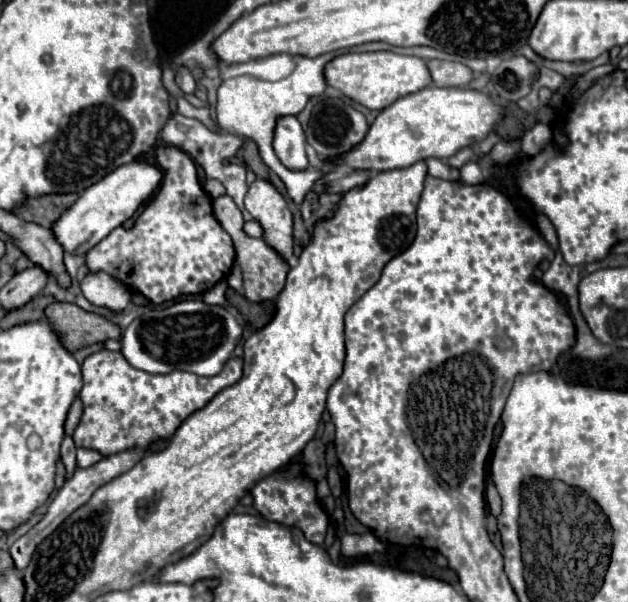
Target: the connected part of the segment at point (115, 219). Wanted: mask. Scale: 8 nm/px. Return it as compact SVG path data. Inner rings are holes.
M133 160L131 164L123 164L107 174L103 180L89 186L81 198L55 222L53 232L59 236L59 244L71 254L89 252L97 242L101 242L111 230L129 220L159 188L163 180L163 172L153 162Z

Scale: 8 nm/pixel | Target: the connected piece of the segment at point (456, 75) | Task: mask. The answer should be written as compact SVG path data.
M429 60L435 86L467 86L473 80L473 70L461 62Z

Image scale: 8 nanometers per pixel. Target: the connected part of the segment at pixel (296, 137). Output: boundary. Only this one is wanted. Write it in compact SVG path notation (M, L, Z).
M285 116L275 128L275 154L284 166L291 170L303 170L309 166L305 152L305 134L295 116Z

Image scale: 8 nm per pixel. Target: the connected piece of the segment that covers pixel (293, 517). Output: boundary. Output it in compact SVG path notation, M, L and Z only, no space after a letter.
M275 472L267 476L267 480L261 480L259 484L255 484L255 488L251 490L251 496L255 500L253 506L261 512L263 518L285 526L297 526L303 530L309 542L323 544L329 518L321 508L321 504L317 502L315 484L311 484L311 480L303 480L301 476L283 476L283 472Z

